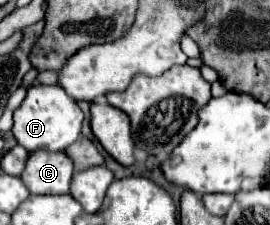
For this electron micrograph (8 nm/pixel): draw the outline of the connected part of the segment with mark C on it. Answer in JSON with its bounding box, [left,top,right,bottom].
[20,149,74,195]

